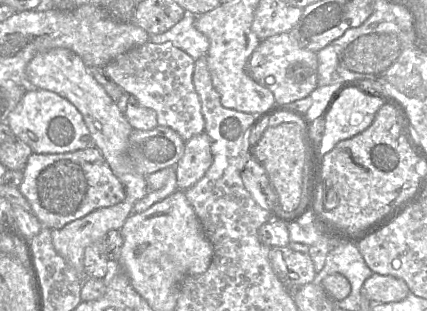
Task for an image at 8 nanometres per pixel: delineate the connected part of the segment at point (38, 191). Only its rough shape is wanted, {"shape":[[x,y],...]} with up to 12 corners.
{"shape":[[95,147],[32,153],[19,190],[51,230],[121,203]]}

